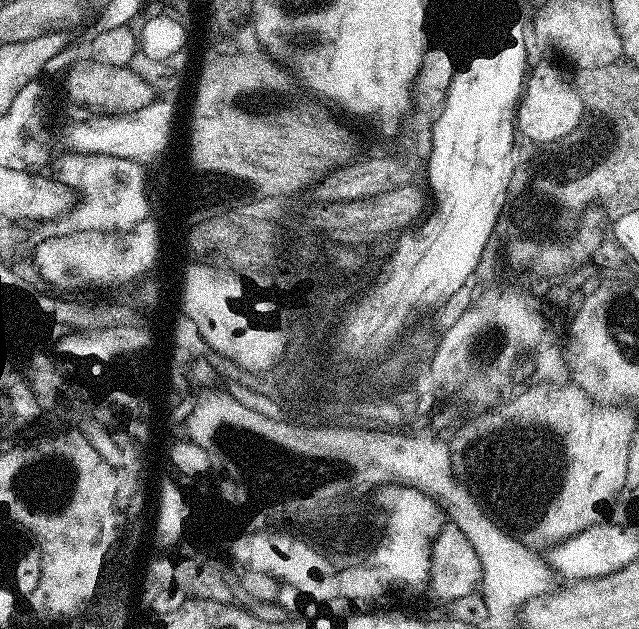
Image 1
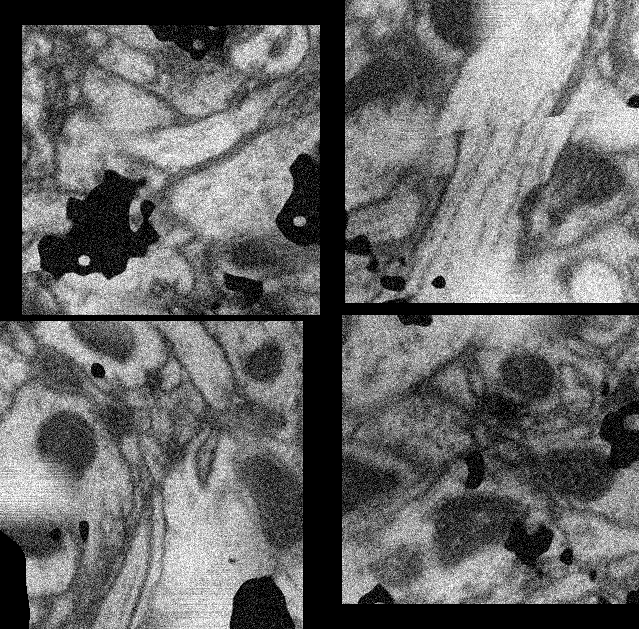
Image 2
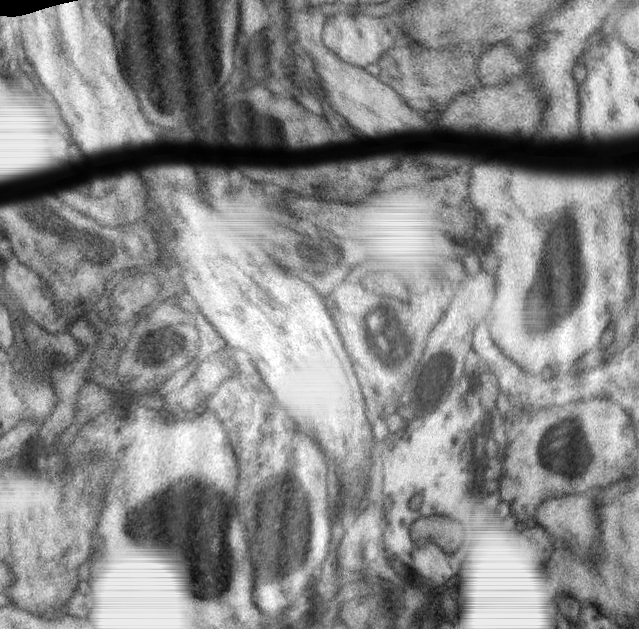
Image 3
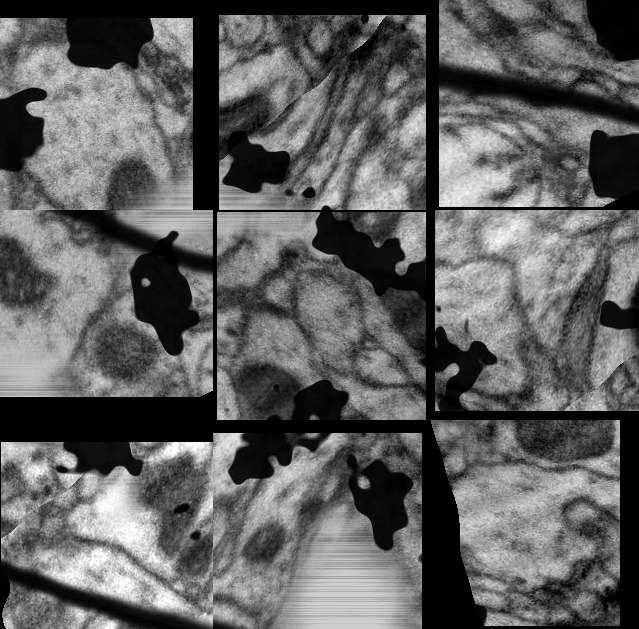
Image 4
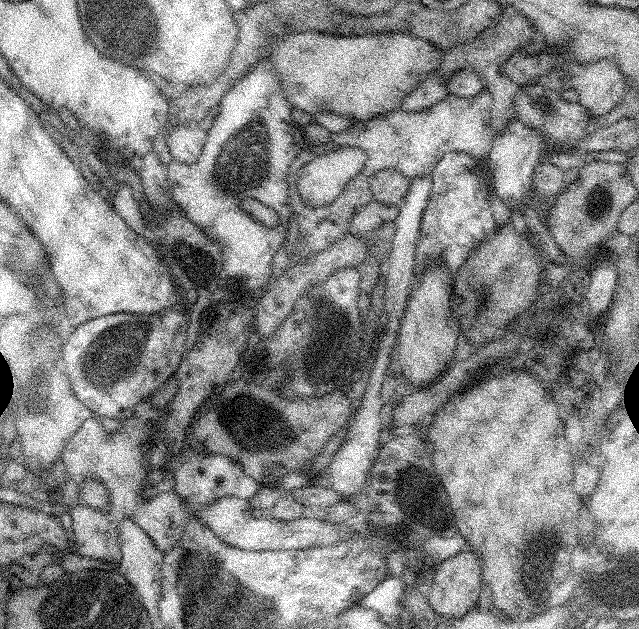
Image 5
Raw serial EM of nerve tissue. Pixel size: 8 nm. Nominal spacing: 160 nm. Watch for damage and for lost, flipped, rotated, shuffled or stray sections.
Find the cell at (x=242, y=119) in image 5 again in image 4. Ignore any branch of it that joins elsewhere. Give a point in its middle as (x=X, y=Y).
(x=156, y=508)

